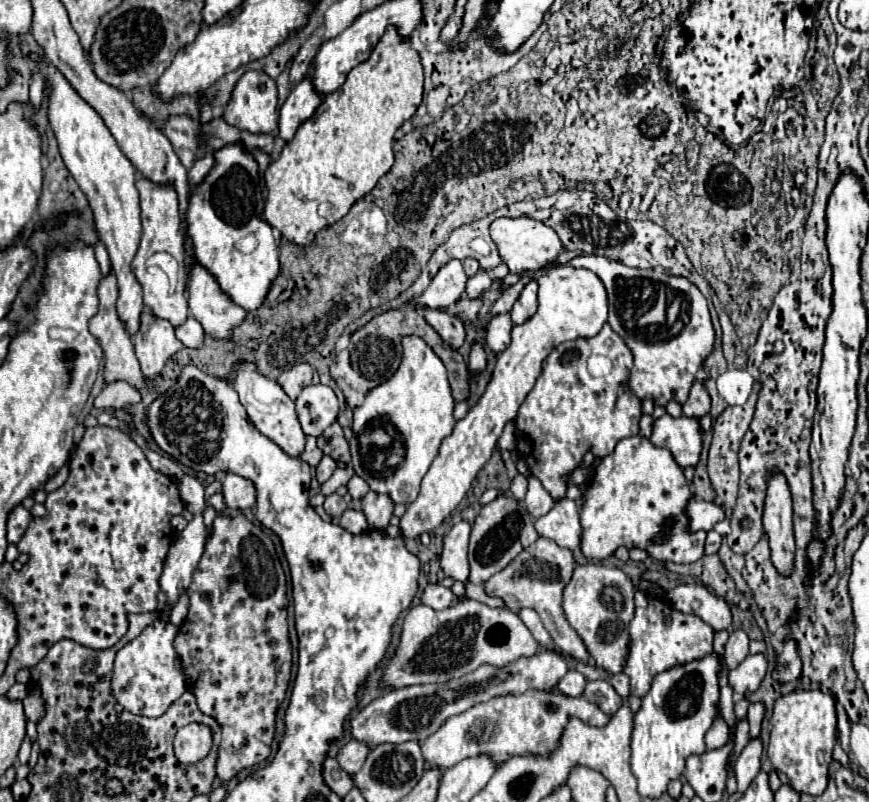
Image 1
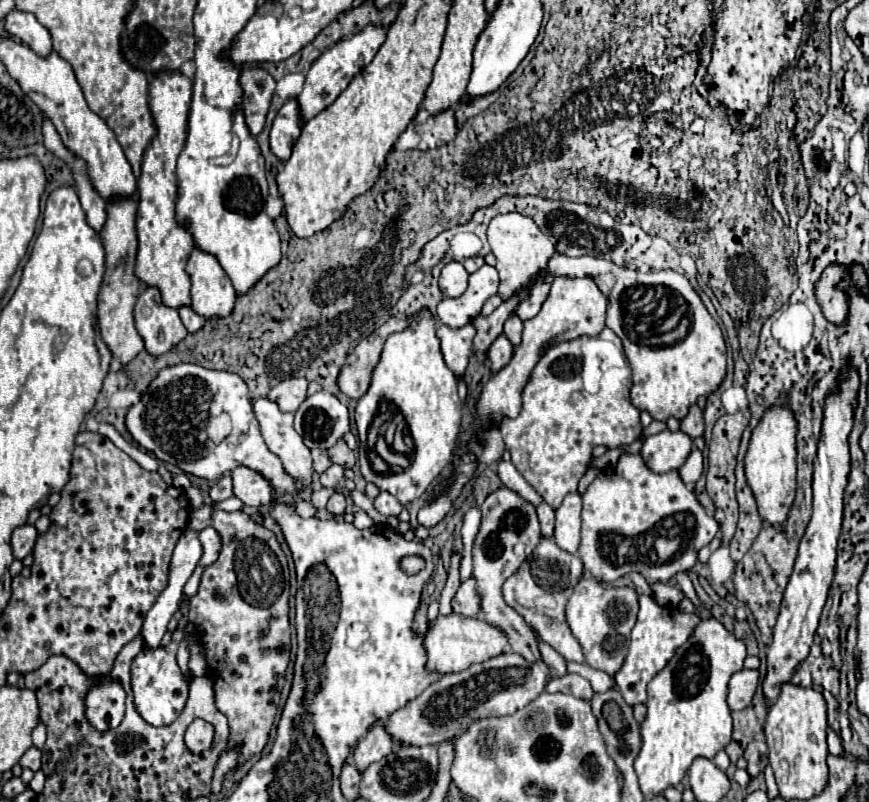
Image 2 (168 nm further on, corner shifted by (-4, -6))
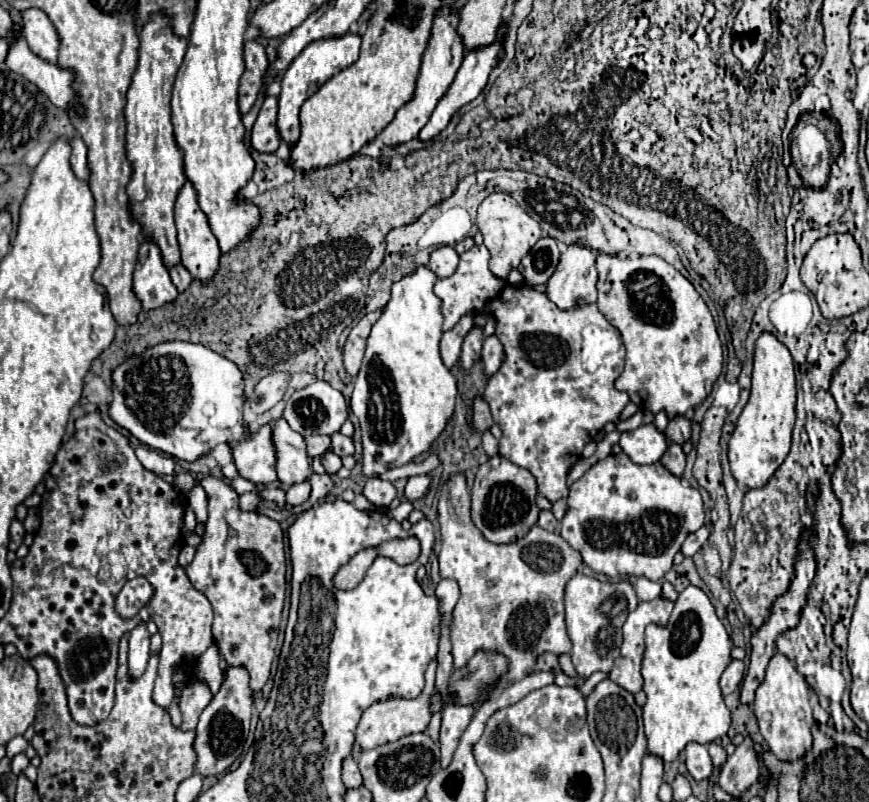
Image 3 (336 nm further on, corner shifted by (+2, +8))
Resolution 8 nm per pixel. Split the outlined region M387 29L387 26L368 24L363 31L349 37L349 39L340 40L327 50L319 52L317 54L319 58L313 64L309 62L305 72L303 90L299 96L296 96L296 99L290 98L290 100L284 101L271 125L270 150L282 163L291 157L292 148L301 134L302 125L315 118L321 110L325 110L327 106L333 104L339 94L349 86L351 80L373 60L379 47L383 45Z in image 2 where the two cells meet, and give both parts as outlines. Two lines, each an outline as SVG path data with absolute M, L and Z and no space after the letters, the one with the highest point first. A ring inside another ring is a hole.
M368 24L363 31L349 37L349 39L340 40L336 44L333 44L333 46L327 48L327 50L319 52L317 54L319 58L313 64L309 62L307 71L305 72L303 90L301 90L299 96L296 96L301 123L309 122L321 110L325 110L327 106L333 104L333 101L337 99L339 94L349 86L351 80L359 72L362 72L364 67L373 60L379 47L383 45L387 29L387 26Z
M290 98L284 101L273 119L269 133L271 153L277 156L282 163L291 157L292 148L301 134L302 125L297 99Z

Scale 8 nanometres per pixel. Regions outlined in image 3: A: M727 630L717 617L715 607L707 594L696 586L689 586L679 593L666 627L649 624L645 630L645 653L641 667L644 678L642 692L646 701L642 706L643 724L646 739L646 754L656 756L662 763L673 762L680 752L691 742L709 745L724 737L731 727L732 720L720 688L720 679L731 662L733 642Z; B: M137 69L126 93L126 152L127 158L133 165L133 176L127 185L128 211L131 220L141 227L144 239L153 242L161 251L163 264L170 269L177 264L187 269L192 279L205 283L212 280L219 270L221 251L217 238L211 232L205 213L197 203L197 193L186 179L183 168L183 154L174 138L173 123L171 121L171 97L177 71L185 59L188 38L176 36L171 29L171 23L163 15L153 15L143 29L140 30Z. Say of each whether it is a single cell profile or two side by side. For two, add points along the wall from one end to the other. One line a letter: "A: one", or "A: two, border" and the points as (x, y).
A: one
B: two, border (188, 181), (180, 188), (174, 203), (173, 213), (180, 263)

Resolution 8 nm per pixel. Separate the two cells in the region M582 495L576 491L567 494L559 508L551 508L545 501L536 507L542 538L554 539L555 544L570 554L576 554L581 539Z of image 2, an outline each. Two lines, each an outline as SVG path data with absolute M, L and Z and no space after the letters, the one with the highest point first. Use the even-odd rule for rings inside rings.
M576 491L567 494L555 511L554 541L557 546L576 554L581 539L582 495Z
M545 501L536 507L542 538L554 539L555 511Z

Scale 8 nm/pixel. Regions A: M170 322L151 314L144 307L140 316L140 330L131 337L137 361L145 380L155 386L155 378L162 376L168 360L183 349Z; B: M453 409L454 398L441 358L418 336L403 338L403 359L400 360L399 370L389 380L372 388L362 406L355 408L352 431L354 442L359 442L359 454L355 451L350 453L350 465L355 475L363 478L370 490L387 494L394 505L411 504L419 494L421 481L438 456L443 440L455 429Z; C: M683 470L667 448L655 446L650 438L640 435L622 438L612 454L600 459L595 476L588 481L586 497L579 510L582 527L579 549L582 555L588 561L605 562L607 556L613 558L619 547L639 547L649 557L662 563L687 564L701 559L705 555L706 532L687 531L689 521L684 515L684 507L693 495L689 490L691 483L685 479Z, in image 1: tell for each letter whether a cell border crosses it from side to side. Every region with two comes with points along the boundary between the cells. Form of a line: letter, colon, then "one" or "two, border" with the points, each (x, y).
A: one
B: one
C: one

